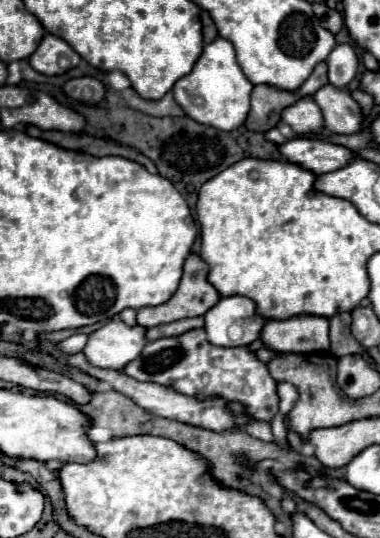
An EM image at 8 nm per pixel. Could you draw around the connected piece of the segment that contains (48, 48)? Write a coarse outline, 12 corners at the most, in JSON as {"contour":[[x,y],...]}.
{"contour":[[49,33],[29,59],[43,75],[63,75],[81,57]]}

